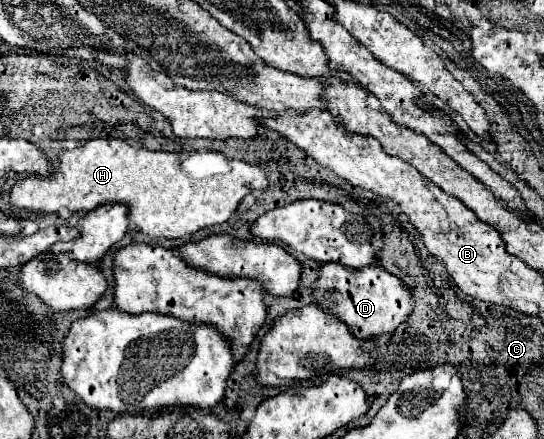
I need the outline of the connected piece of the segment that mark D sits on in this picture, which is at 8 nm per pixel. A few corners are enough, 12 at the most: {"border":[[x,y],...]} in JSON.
{"border":[[322,264],[314,300],[360,340],[394,332],[410,288],[378,264]]}

